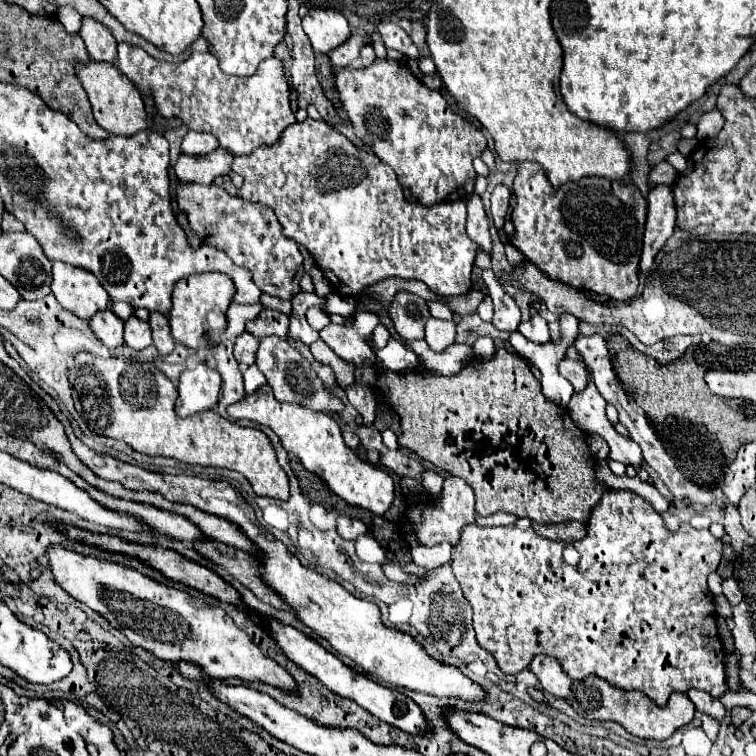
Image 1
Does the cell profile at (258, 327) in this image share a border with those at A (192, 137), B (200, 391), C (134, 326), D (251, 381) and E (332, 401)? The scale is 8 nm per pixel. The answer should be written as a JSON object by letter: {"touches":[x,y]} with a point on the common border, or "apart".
{"A":"apart","B":"apart","C":"apart","D":"apart","E":{"touches":[274,335]}}

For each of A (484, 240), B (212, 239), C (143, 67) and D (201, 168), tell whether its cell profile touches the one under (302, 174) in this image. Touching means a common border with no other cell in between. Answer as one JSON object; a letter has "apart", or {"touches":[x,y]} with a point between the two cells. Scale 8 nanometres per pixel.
{"A":{"touches":[466,230]},"B":{"touches":[275,216]},"C":{"touches":[267,144]},"D":{"touches":[231,164]}}

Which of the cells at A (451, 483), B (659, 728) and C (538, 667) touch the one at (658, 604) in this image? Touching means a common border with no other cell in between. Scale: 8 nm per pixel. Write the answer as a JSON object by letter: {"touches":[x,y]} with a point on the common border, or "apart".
{"A":{"touches":[461,531]},"B":{"touches":[631,690]},"C":{"touches":[556,659]}}

